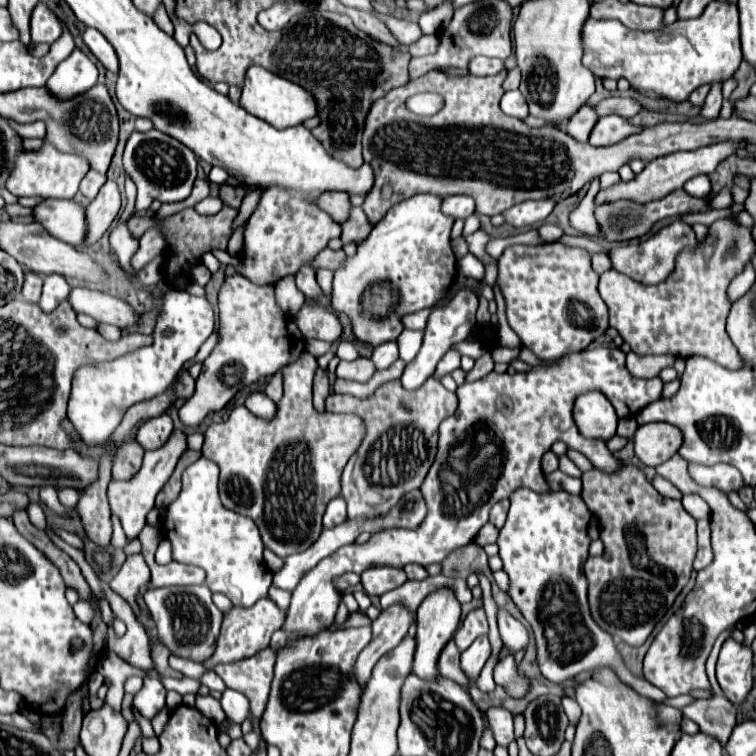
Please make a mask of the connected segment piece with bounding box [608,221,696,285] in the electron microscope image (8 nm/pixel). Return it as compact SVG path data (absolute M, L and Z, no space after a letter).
M672 223L668 227L664 227L660 233L656 233L654 237L650 237L648 241L640 243L640 245L632 245L632 247L618 247L618 249L612 249L608 255L610 255L610 261L612 261L612 269L628 275L630 279L638 281L638 283L644 283L644 285L656 285L660 281L664 281L664 277L668 277L668 273L674 269L674 259L676 255L688 247L688 245L694 245L696 243L696 235L692 231L690 225L686 223Z

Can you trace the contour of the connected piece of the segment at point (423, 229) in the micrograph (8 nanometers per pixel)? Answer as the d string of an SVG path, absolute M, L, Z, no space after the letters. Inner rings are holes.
M432 193L414 195L412 199L404 199L394 205L380 223L376 223L366 239L358 243L358 251L354 257L346 257L346 261L334 271L332 281L332 307L336 313L344 313L350 319L352 333L370 341L372 345L382 345L384 341L396 341L404 331L402 317L416 313L424 307L434 307L446 293L446 289L456 279L458 261L450 245L450 231L454 225L454 217L448 217L440 211L442 197ZM376 281L392 281L400 289L400 305L390 313L384 321L376 321L362 313L360 301L362 293Z

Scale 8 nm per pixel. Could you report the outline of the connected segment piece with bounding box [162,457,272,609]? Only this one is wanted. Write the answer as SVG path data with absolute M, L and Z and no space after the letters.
M200 457L182 473L182 491L180 495L166 507L166 519L162 525L162 535L172 543L172 557L178 563L196 565L206 571L206 585L212 593L224 593L236 607L252 607L258 599L268 597L268 589L272 585L272 571L266 567L262 551L262 539L258 527L250 517L238 515L226 509L218 499L218 465L206 457Z

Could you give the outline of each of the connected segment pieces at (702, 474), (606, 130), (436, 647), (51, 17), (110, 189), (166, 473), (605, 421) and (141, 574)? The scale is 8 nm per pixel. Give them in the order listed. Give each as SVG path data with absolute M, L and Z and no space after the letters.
M688 463L688 473L692 481L696 481L702 487L716 487L720 491L732 491L742 489L742 475L732 465L720 463L720 465L696 465Z
M608 115L608 117L600 117L590 133L588 143L594 147L608 147L614 143L620 143L624 137L636 133L636 127L630 125L628 119L620 117L620 115Z
M438 589L424 599L424 603L416 611L418 633L416 633L416 653L414 653L414 663L412 663L412 673L416 673L416 677L424 681L436 681L440 677L438 657L444 645L450 641L450 637L458 629L458 623L460 623L460 603L456 601L450 589Z
M38 3L30 19L32 43L54 43L62 35L60 19L50 11L48 5Z
M106 181L96 199L92 199L90 205L86 207L86 219L88 219L86 245L96 243L106 231L110 231L110 225L114 223L118 211L120 211L118 185L114 181Z
M174 431L170 435L172 439L156 449L156 451L146 451L144 453L144 463L140 467L140 471L128 479L128 481L114 481L114 513L120 517L122 525L124 525L124 533L128 539L134 539L140 535L140 531L146 525L146 515L150 513L150 509L154 507L154 499L158 495L158 491L164 487L164 483L170 479L176 461L180 459L180 455L186 451L186 435L180 431Z
M592 391L576 397L574 421L584 437L606 441L614 437L618 417L612 403L604 397L604 393Z
M128 555L120 571L111 580L110 587L131 606L136 618L140 615L140 609L136 603L136 591L140 585L150 581L150 569L144 561L144 555Z

